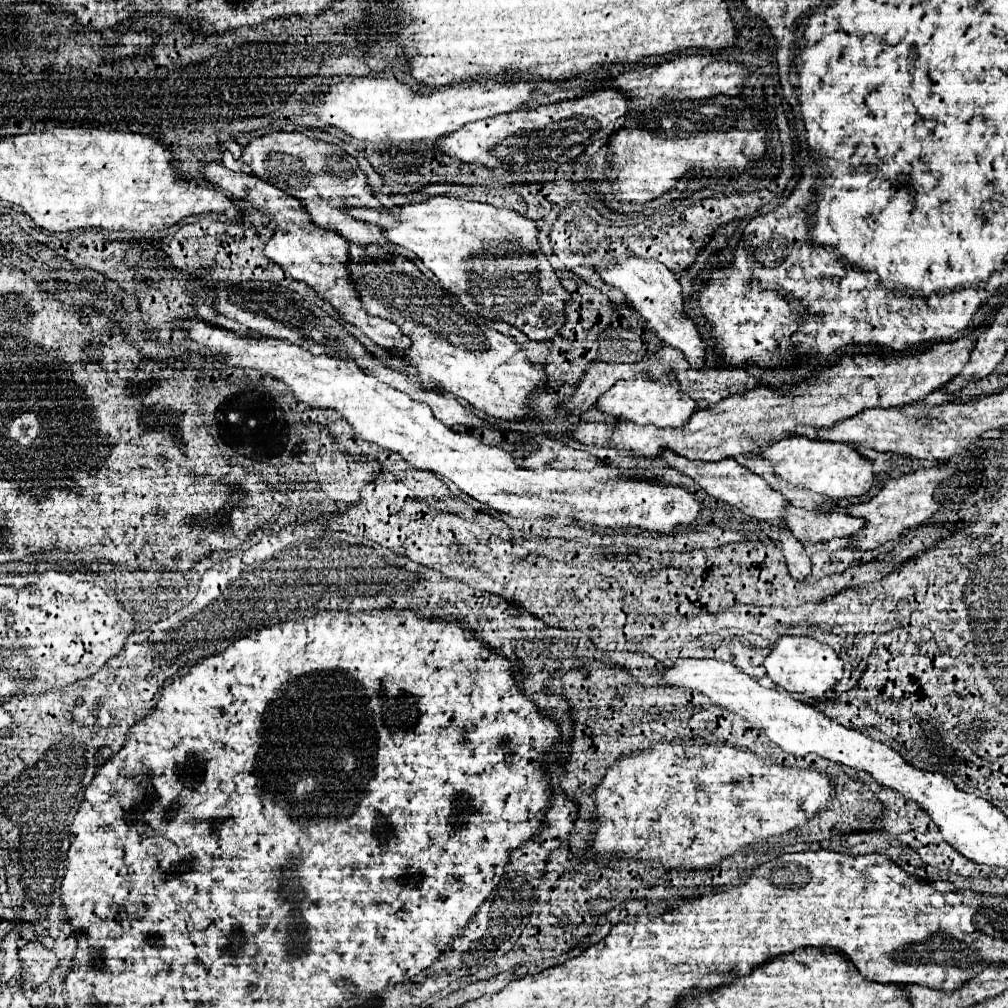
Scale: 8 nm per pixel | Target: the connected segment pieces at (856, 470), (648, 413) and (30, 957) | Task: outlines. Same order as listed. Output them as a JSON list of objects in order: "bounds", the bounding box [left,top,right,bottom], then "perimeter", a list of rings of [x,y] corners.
[{"bounds":[762,436,874,500],"perimeter":[[[790,436],[764,448],[762,458],[770,460],[776,474],[780,474],[792,486],[802,486],[818,494],[826,494],[834,500],[848,500],[866,494],[874,484],[872,464],[860,456],[850,444],[810,440],[806,436]]]},{"bounds":[596,374,696,428],"perimeter":[[[670,374],[666,378],[660,380],[644,380],[644,378],[634,378],[634,380],[620,380],[616,382],[608,392],[604,392],[598,402],[596,408],[600,412],[606,412],[610,416],[614,416],[616,420],[622,418],[624,422],[634,422],[634,424],[654,424],[654,426],[670,426],[670,428],[678,428],[682,426],[694,412],[696,402],[692,398],[688,398],[686,394],[680,394],[680,386],[676,382],[676,378]]]},{"bounds":[18,942,58,988],"perimeter":[[[28,942],[20,948],[18,958],[22,960],[22,988],[36,988],[48,980],[52,970],[58,966],[56,952],[40,942]]]}]

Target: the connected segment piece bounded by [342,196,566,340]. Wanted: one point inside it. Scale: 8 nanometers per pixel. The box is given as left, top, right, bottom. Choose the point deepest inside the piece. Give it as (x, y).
(444, 230)

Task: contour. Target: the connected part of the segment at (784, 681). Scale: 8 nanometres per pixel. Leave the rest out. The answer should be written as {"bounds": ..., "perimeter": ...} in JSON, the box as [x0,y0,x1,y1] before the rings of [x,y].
{"bounds":[764,636,842,702],"perimeter":[[[782,636],[774,650],[766,656],[764,668],[774,684],[788,692],[804,694],[812,702],[824,698],[826,692],[832,690],[842,678],[842,660],[836,656],[836,652],[828,644],[822,644],[810,636]]]}

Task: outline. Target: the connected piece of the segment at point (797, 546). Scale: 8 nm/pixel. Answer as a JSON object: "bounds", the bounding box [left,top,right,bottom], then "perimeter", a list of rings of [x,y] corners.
{"bounds":[780,530,810,580],"perimeter":[[[780,530],[780,546],[788,564],[788,572],[796,580],[804,580],[810,574],[810,558],[804,546],[790,534],[790,530]]]}

